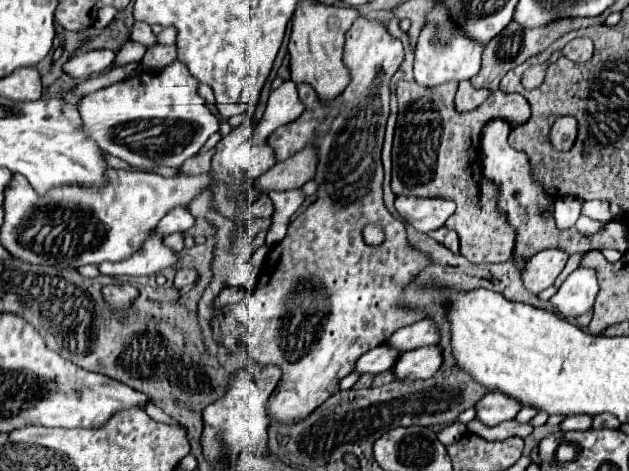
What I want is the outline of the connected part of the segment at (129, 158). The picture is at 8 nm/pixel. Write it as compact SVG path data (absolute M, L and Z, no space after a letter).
M179 60L155 74L141 70L139 76L131 76L81 98L81 130L97 142L101 150L131 166L145 170L157 166L181 168L183 162L195 156L207 138L219 130L219 120L205 106L197 88L197 78L191 78L191 72Z

